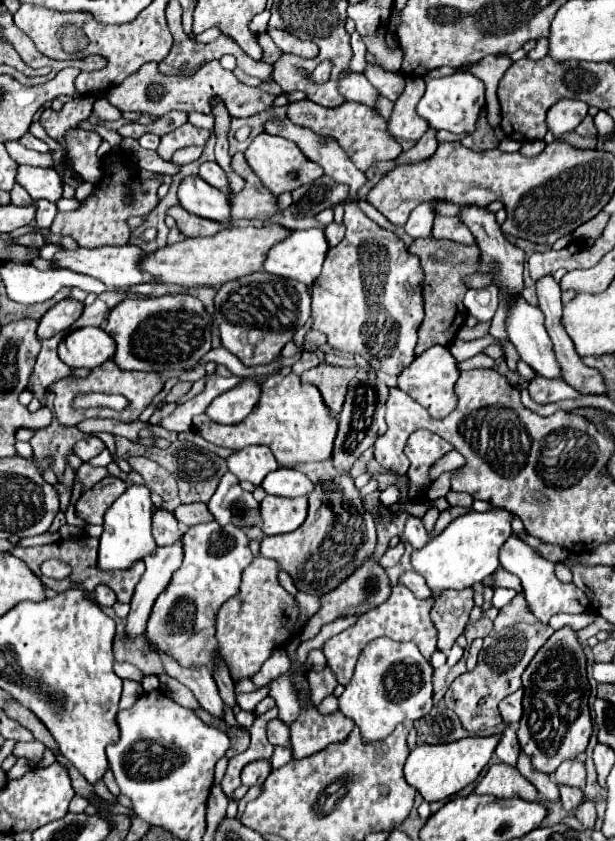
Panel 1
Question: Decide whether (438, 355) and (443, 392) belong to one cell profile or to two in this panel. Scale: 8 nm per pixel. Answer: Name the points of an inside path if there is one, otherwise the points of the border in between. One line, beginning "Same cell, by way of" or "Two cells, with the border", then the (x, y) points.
Same cell, by way of (438, 374)

